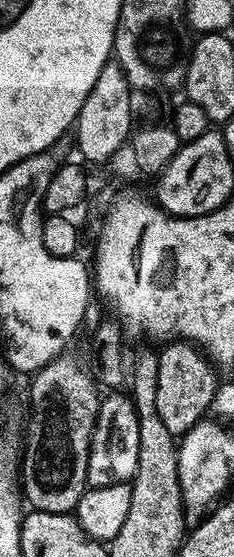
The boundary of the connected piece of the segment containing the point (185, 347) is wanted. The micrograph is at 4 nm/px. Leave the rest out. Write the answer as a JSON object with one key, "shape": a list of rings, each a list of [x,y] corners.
{"shape":[[[172,340],[165,346],[168,347],[159,351],[158,360],[158,416],[162,416],[162,424],[166,424],[172,434],[183,436],[195,422],[201,421],[209,413],[218,378],[212,371],[213,363],[191,341]]]}

